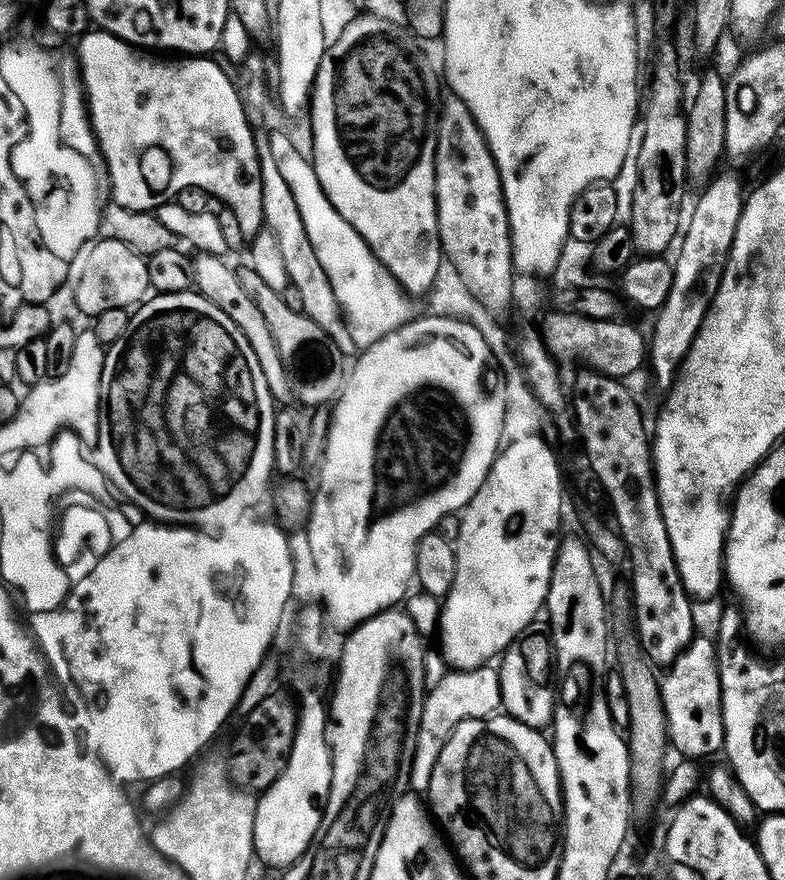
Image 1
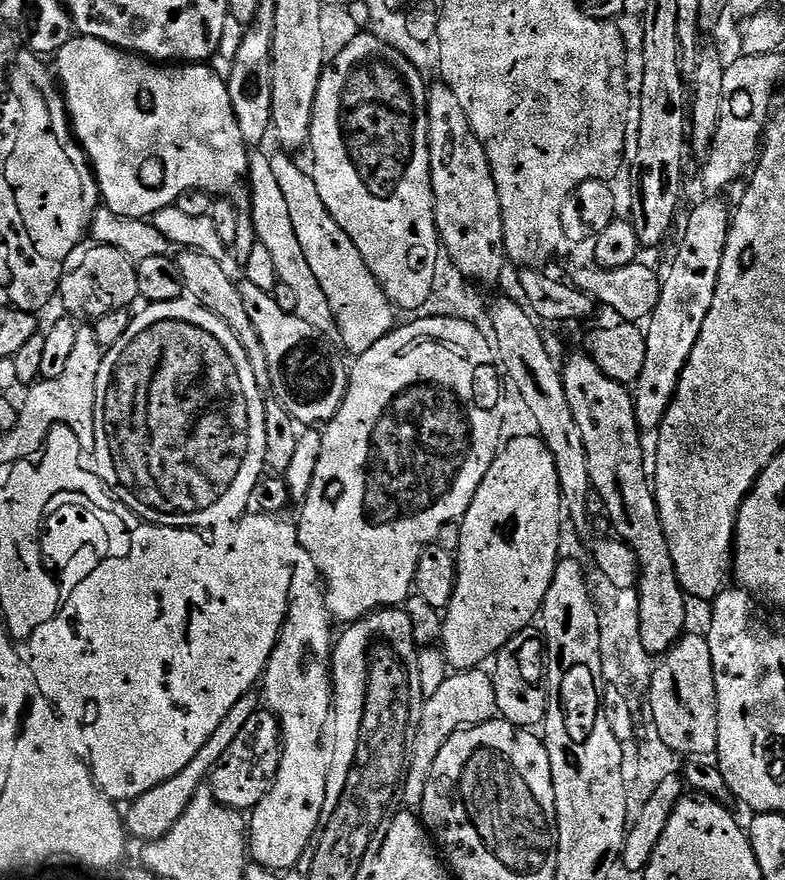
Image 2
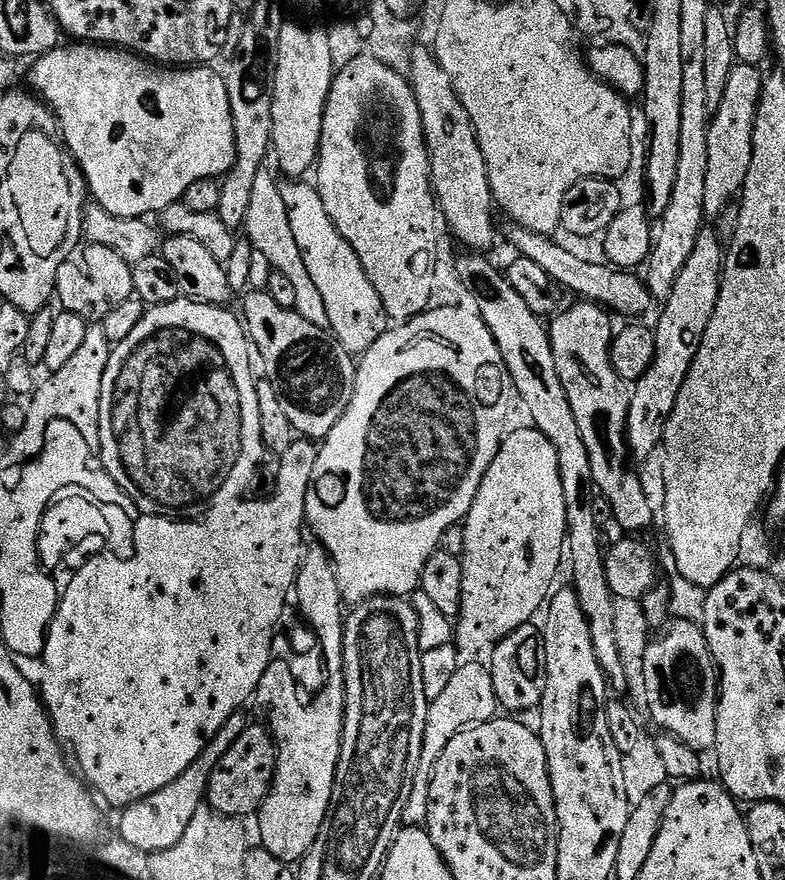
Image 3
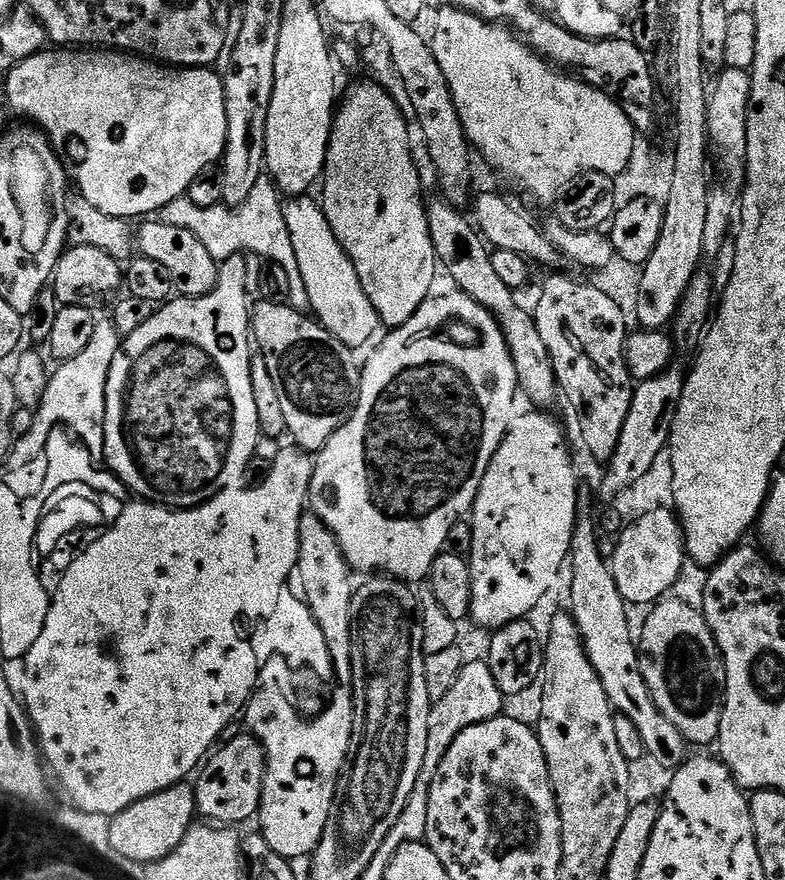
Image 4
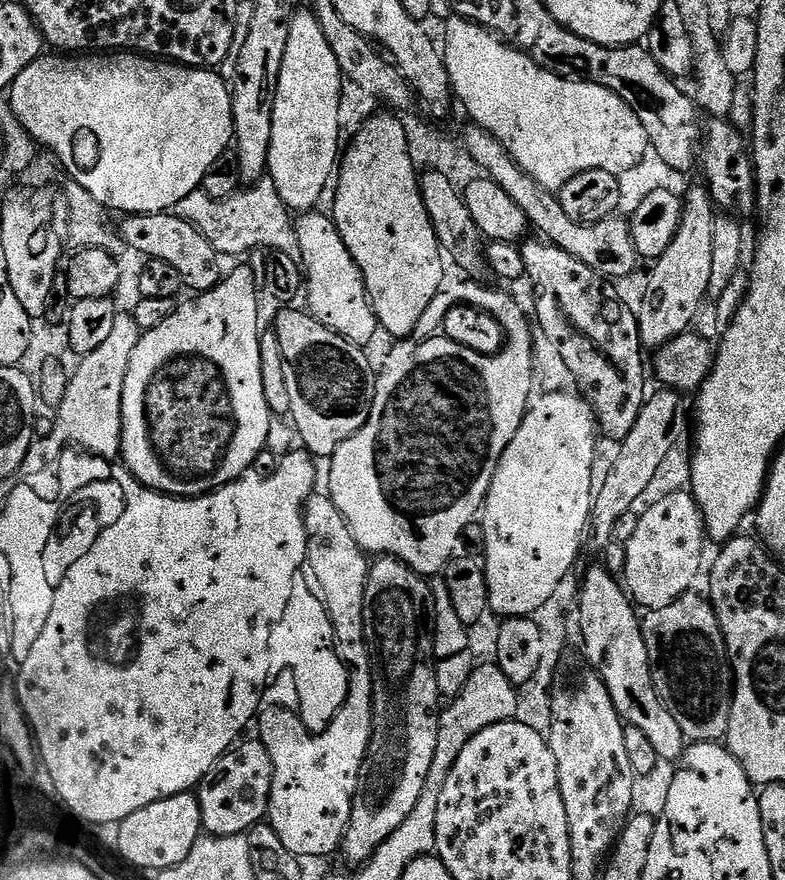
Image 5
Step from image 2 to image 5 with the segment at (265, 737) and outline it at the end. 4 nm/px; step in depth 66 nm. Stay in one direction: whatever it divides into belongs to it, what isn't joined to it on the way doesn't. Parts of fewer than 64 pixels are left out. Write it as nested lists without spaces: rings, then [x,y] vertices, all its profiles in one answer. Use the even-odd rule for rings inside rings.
[[[256,744],[231,747],[198,785],[200,823],[209,836],[242,836],[267,817],[271,798],[270,756]]]

